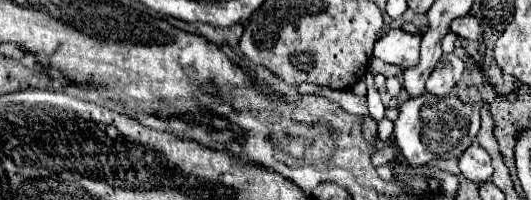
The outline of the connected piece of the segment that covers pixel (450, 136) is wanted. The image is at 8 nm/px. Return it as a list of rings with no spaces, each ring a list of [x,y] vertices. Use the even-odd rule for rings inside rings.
[[[423,94],[407,98],[399,106],[399,118],[395,120],[395,142],[401,148],[409,164],[429,164],[437,158],[461,156],[469,148],[479,130],[479,104],[465,104],[457,96],[431,96]]]

